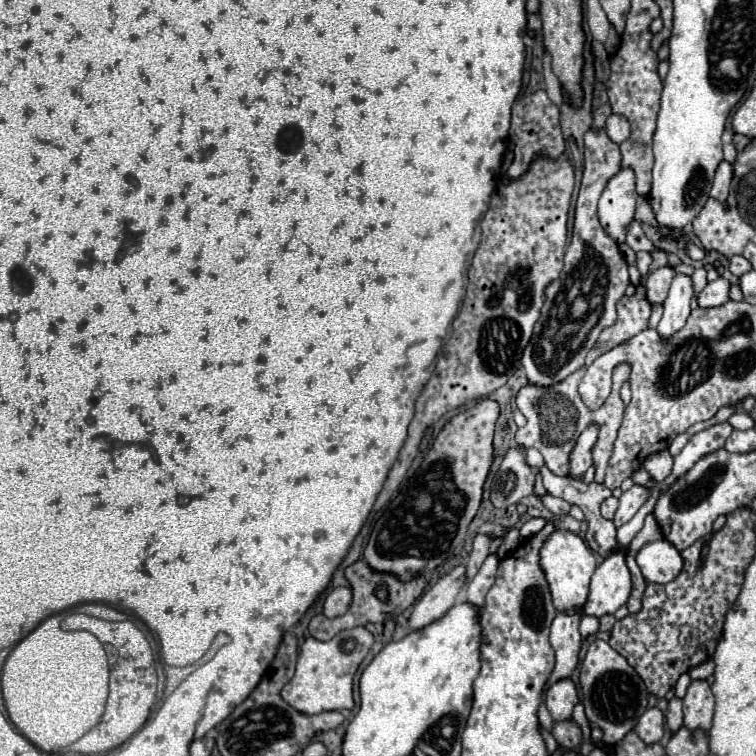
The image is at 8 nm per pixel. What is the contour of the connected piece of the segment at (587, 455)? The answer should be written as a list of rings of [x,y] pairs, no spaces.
[[[591,423],[577,439],[575,447],[571,449],[569,453],[569,477],[575,477],[575,479],[583,479],[585,471],[591,467],[593,463],[593,457],[591,457],[591,451],[597,443],[597,435],[599,435],[599,427],[595,423]]]

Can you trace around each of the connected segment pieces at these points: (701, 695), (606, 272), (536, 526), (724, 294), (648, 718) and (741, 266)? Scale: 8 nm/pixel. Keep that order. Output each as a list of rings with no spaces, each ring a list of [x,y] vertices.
[[[705,679],[691,681],[685,697],[681,699],[681,711],[683,711],[681,726],[709,731],[713,721],[713,707],[715,707],[715,699],[709,683]]]
[[[605,129],[587,131],[585,171],[575,207],[573,237],[565,253],[565,265],[561,277],[547,287],[547,301],[541,309],[539,321],[535,323],[531,343],[525,347],[521,359],[531,385],[551,387],[583,367],[585,355],[595,345],[599,333],[617,321],[615,305],[625,295],[625,289],[629,285],[629,273],[627,261],[623,259],[617,243],[603,231],[597,219],[597,201],[609,179],[615,177],[619,169],[619,145],[607,137]]]
[[[537,517],[529,520],[520,528],[520,535],[522,539],[529,539],[537,534],[544,527],[546,521],[542,517]]]
[[[723,277],[709,281],[707,287],[699,293],[699,307],[719,307],[729,301],[729,287],[731,283]]]
[[[653,707],[653,709],[647,709],[641,717],[639,717],[639,723],[635,727],[635,733],[645,741],[645,743],[657,743],[661,737],[663,737],[663,723],[665,723],[665,717],[663,713]]]
[[[733,255],[733,257],[729,259],[729,271],[731,271],[733,275],[741,277],[743,273],[751,271],[751,263],[749,263],[745,257],[741,257],[741,255]]]

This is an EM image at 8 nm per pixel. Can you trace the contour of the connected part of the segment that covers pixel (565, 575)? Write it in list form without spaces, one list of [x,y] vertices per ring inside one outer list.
[[[555,531],[543,543],[541,567],[547,575],[547,583],[551,589],[555,609],[559,613],[567,613],[567,615],[583,613],[583,607],[585,607],[587,595],[589,595],[589,581],[591,581],[591,575],[595,573],[595,567],[597,567],[595,557],[593,557],[591,549],[587,547],[587,543],[571,531]]]

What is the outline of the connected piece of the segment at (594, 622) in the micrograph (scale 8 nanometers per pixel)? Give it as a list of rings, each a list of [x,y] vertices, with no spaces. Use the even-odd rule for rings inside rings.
[[[583,615],[581,617],[581,635],[589,637],[589,635],[595,635],[597,631],[599,631],[599,619],[591,617],[591,615]]]

